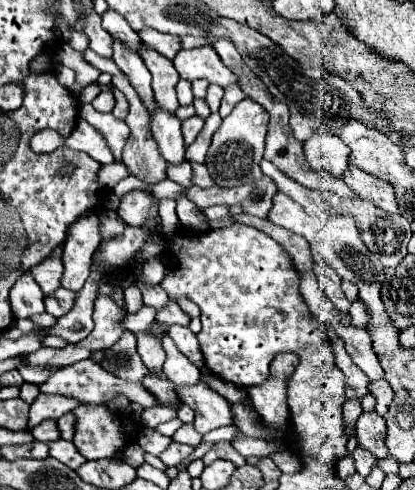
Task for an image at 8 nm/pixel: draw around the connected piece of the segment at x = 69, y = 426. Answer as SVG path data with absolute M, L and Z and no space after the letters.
M66 413L58 419L58 427L60 427L60 433L62 433L62 439L70 441L74 437L74 415Z

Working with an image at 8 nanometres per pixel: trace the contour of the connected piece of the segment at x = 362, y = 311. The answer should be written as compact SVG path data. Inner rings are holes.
M354 301L348 309L350 317L352 317L352 325L354 327L366 327L366 321L368 321L368 311L364 307L362 301Z

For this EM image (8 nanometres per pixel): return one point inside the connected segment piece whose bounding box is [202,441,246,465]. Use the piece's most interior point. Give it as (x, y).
(222, 450)

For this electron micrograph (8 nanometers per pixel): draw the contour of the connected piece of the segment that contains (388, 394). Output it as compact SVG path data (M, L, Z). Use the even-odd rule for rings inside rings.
M386 379L370 381L368 391L370 391L370 395L374 395L374 399L376 399L376 411L378 411L380 415L384 415L384 413L388 411L390 401L392 401L392 389L390 389L390 385L386 383Z

